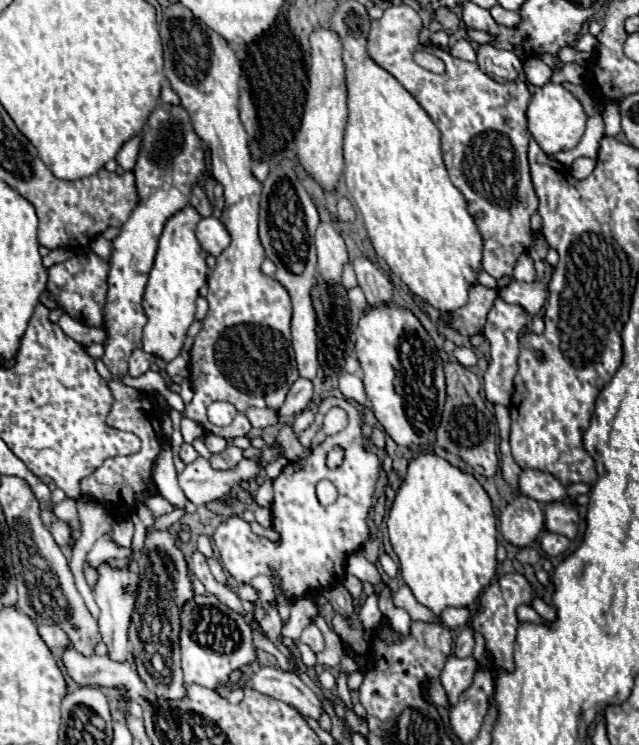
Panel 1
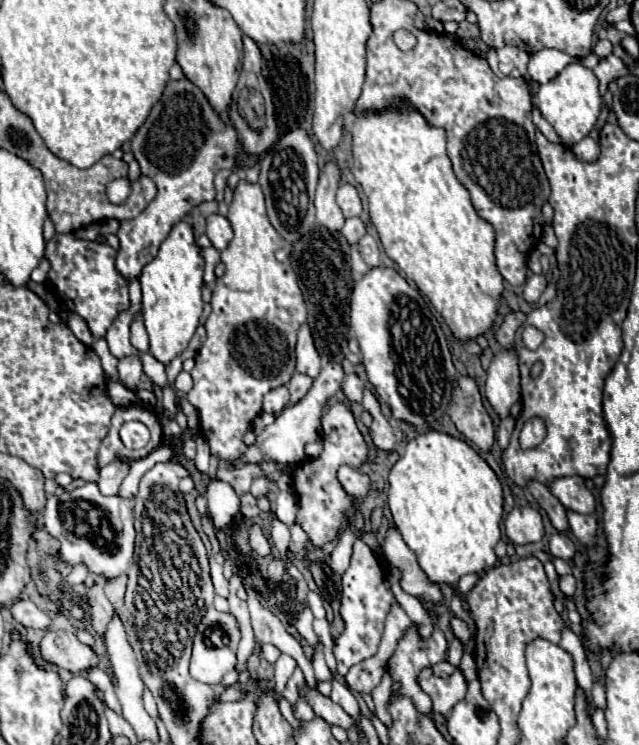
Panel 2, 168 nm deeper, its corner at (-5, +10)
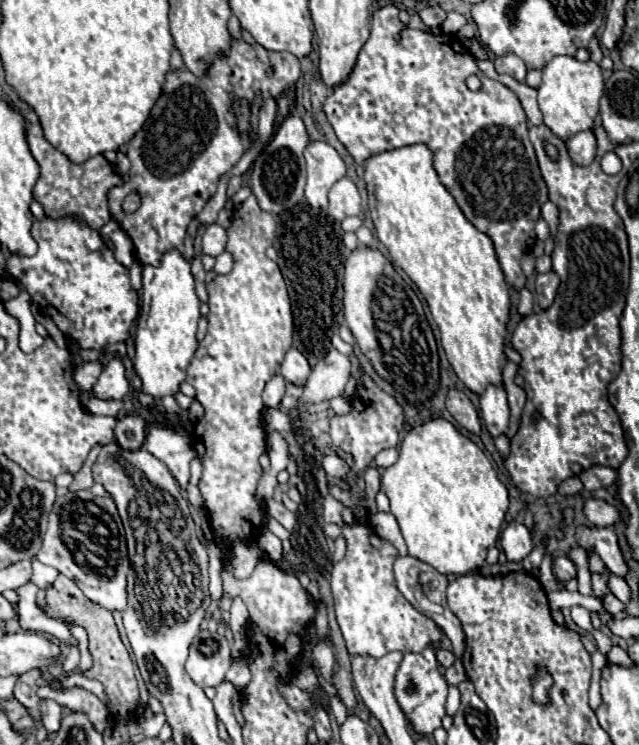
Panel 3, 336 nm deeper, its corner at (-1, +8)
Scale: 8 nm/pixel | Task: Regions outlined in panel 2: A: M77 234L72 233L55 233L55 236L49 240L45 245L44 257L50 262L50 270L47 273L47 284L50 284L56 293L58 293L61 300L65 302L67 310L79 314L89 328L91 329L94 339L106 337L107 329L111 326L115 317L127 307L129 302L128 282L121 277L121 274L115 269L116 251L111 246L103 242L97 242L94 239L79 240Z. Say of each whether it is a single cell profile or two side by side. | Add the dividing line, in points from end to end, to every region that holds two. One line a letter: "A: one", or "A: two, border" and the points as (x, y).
A: one

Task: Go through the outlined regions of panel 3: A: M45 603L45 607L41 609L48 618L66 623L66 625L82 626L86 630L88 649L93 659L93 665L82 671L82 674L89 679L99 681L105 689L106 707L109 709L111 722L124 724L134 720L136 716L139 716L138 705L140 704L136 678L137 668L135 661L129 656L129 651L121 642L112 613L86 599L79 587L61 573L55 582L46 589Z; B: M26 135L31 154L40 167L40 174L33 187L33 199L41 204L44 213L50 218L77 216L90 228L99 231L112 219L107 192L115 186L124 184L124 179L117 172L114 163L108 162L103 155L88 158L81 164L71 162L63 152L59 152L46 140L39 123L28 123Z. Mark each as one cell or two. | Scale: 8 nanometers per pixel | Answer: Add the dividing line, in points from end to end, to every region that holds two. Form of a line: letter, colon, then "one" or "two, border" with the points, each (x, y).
A: one
B: one

